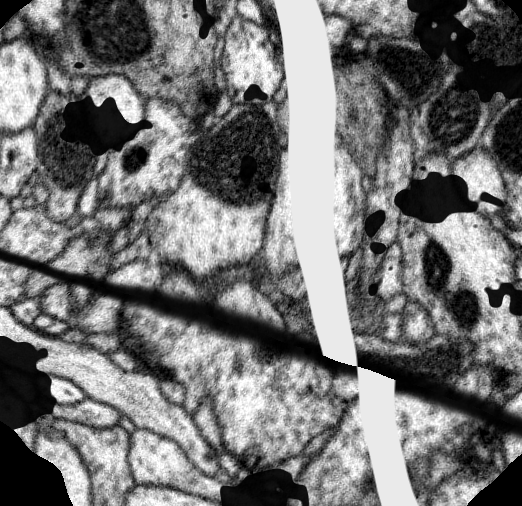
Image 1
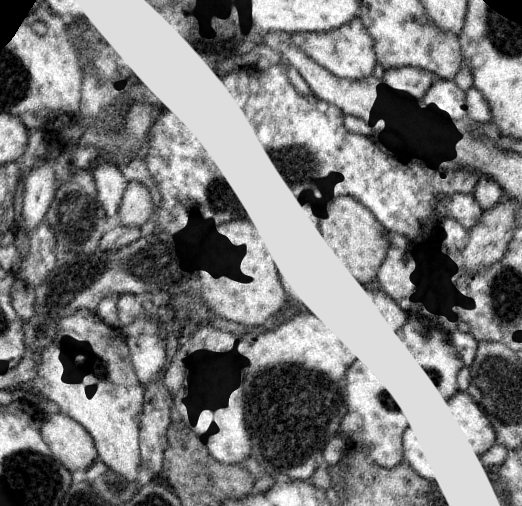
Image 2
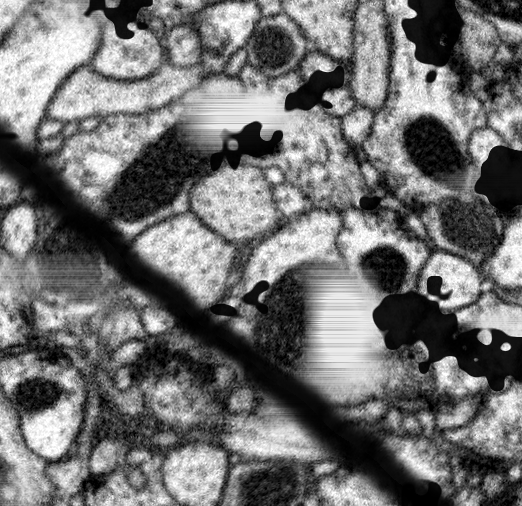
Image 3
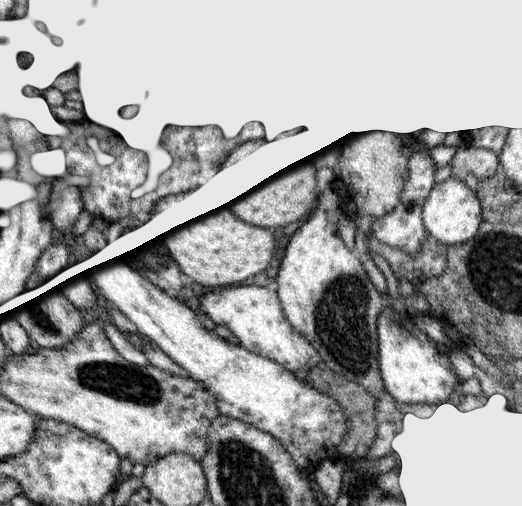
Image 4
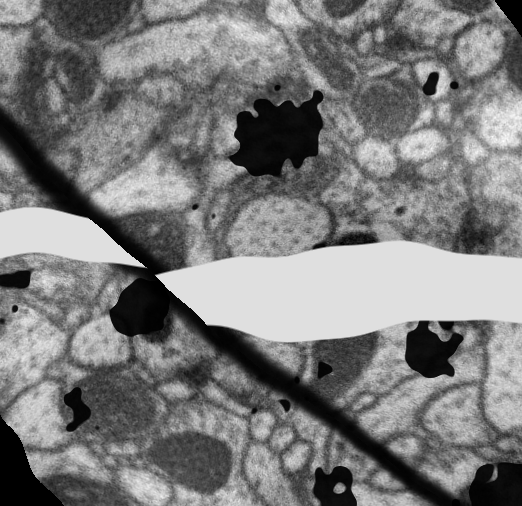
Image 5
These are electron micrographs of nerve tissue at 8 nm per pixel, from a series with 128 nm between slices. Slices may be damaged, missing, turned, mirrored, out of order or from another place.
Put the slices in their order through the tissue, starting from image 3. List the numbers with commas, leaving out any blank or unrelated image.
3, 5, 2, 1, 4

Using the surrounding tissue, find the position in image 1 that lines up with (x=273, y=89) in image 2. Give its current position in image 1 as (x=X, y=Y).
(x=246, y=444)

